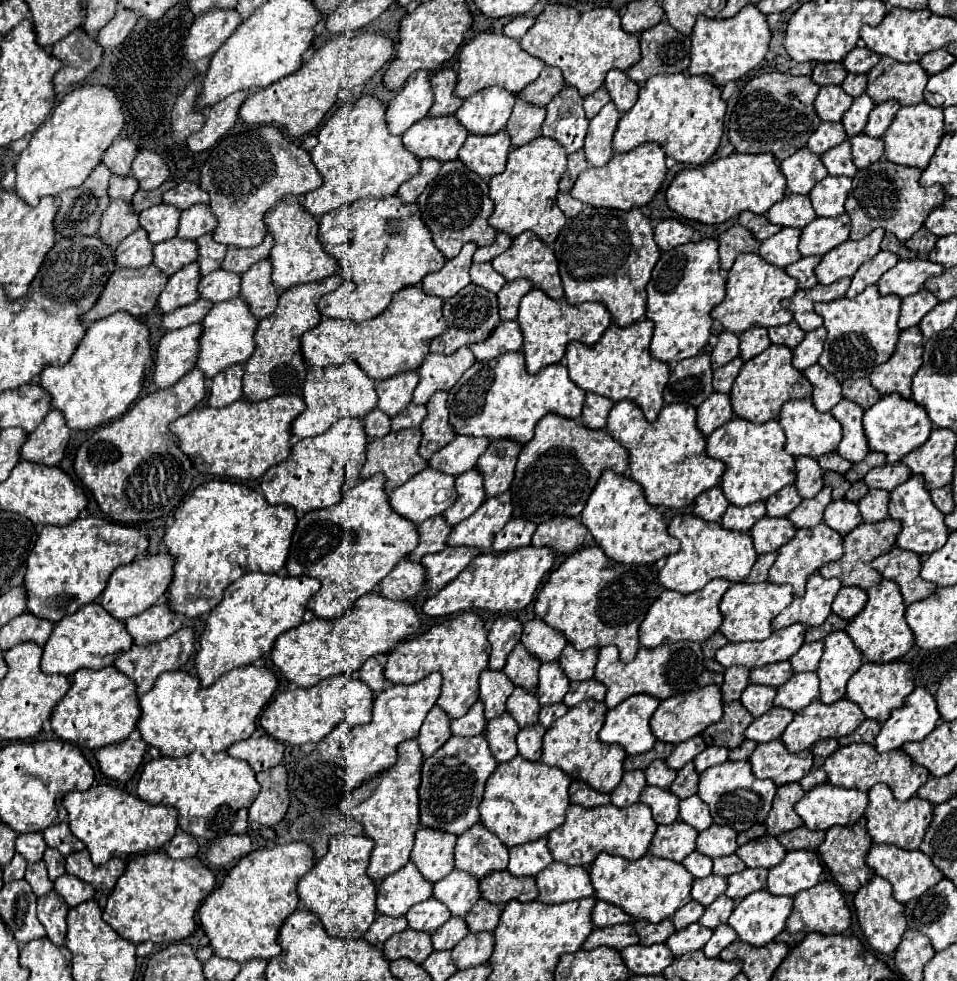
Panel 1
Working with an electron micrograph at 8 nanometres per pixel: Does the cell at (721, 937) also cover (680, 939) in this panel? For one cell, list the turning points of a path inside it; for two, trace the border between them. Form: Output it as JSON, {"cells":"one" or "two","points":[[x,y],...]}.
{"cells":"two","points":[[703,949],[705,947],[705,944],[707,944],[707,942],[709,942],[709,940],[711,939],[713,929]]}

